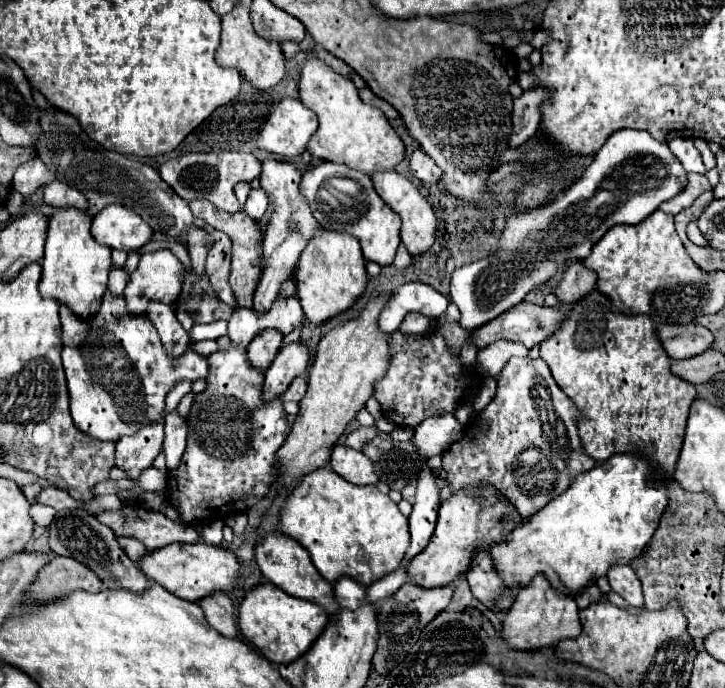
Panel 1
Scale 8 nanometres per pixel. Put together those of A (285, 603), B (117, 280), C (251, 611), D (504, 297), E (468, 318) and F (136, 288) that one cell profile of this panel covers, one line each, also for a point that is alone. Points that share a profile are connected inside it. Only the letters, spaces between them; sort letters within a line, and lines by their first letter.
A C
B
D E
F

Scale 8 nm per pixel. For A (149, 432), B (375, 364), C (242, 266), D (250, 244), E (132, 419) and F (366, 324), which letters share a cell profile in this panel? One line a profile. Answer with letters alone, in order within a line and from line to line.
A
B F
C D
E

